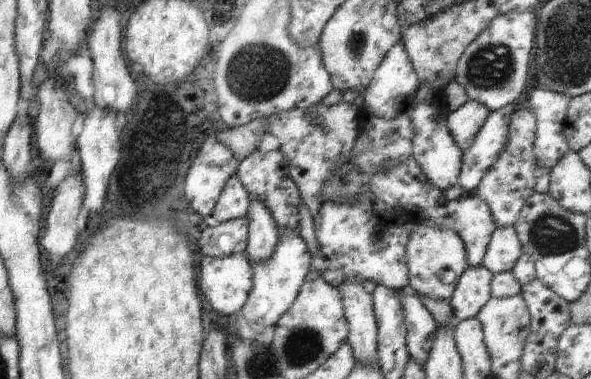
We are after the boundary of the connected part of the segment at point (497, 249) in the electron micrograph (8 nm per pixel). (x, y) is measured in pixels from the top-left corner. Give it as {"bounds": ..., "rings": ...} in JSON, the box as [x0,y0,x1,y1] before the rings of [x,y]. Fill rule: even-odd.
{"bounds":[482,227,522,274],"rings":[[[514,227],[496,228],[491,235],[482,265],[491,274],[511,271],[522,253],[521,242]]]}

